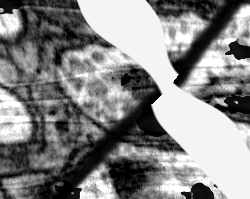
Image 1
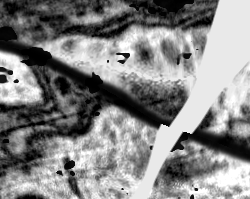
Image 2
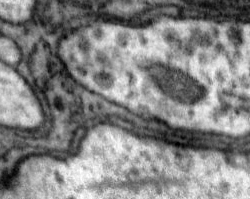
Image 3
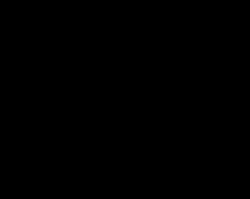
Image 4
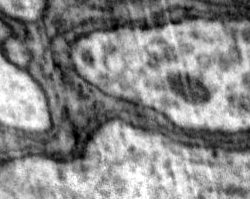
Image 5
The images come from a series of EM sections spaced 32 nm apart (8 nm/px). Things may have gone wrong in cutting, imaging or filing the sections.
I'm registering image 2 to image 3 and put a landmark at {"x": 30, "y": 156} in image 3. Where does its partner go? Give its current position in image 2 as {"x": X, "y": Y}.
{"x": 38, "y": 132}

